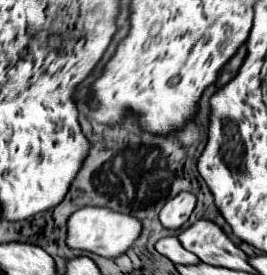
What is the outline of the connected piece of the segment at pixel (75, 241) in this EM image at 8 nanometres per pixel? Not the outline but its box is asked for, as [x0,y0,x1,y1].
[66,207,142,259]

